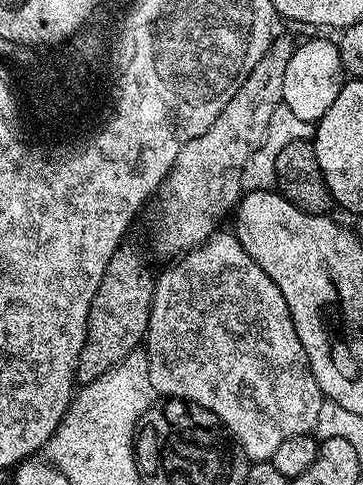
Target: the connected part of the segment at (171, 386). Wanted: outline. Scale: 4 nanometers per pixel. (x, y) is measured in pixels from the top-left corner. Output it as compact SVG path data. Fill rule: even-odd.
M236 232L212 233L202 245L197 245L190 253L182 253L180 257L166 265L169 266L162 273L158 272L155 277L149 326L143 342L143 351L149 357L149 378L154 394L165 399L191 401L193 404L211 411L221 420L221 424L224 425L229 436L236 441L250 462L272 461L275 450L285 440L291 439L291 435L313 433L317 428L323 394L315 383L315 375L309 366L307 351L303 351L303 343L299 343L299 335L295 331L295 323L291 319L287 299L283 299L283 291L279 291L279 287L275 287L271 275L267 275L267 271L263 271L263 267L259 267L259 263L255 263L255 259L251 259L251 255L247 255L247 251L243 251Z

